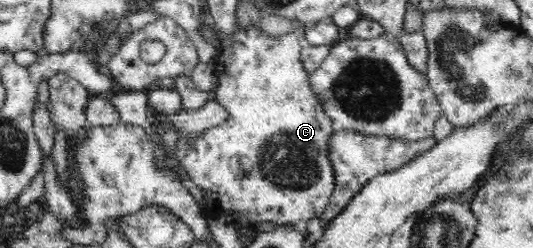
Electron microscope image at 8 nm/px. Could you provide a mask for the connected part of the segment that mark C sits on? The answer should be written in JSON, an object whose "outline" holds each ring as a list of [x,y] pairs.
{"outline":[[[253,24],[245,30],[237,32],[234,36],[233,45],[225,45],[218,48],[218,59],[215,65],[218,85],[216,86],[216,101],[227,110],[226,119],[217,126],[205,129],[197,138],[188,140],[181,134],[178,134],[176,145],[176,160],[180,168],[185,170],[190,178],[203,192],[206,202],[206,208],[203,211],[206,218],[223,220],[227,224],[235,225],[235,228],[253,229],[258,222],[275,222],[278,225],[297,225],[303,226],[311,218],[317,218],[326,210],[331,200],[335,188],[335,175],[331,161],[328,157],[328,138],[334,130],[329,115],[325,113],[321,101],[313,93],[310,83],[310,75],[305,71],[300,52],[302,46],[300,43],[299,32],[294,31],[281,35],[279,38],[271,38],[261,33],[259,27]]]}

